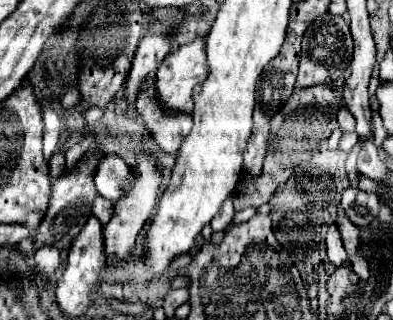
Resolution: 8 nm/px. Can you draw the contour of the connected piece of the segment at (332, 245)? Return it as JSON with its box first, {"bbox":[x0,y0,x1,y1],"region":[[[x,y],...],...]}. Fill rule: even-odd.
{"bbox":[327,223,347,265],"region":[[[335,223],[327,231],[327,257],[335,265],[341,265],[347,259],[347,253],[343,249],[343,241],[341,241],[341,235]]]}

